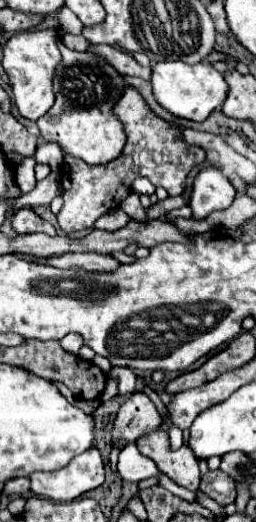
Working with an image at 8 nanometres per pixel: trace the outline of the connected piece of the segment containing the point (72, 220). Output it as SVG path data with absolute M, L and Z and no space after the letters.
M128 87L122 93L120 101L114 105L114 115L122 121L126 133L126 145L118 159L106 165L86 165L84 161L78 161L78 158L63 152L64 205L58 213L58 225L64 233L88 229L106 211L118 207L118 203L132 193L132 181L136 177L148 177L154 185L164 187L170 195L180 195L184 191L184 181L192 165L202 163L206 157L202 147L192 147L184 141L178 125L154 115L148 105L144 107L144 99L134 87Z

